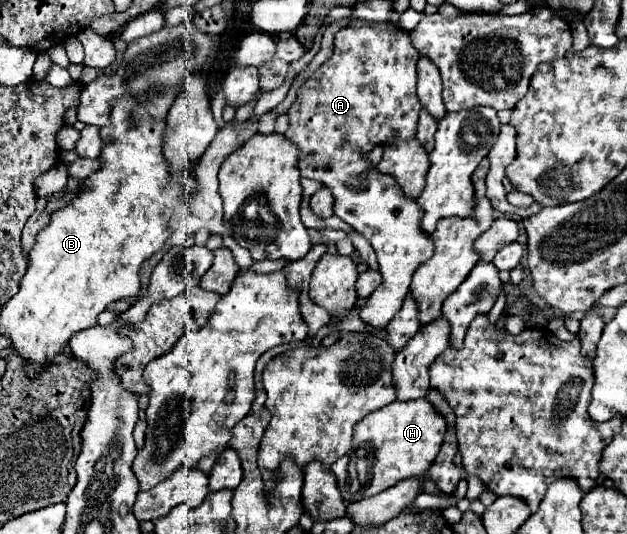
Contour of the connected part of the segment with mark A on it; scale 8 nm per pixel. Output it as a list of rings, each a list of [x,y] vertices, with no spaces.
[[[350,23],[336,33],[334,53],[332,57],[298,89],[296,101],[288,109],[290,129],[286,131],[292,143],[300,149],[298,167],[302,177],[316,179],[324,183],[334,195],[334,215],[354,227],[360,235],[364,235],[374,247],[380,263],[382,285],[370,295],[368,303],[360,311],[360,319],[372,327],[386,327],[394,313],[402,307],[402,301],[410,289],[412,275],[420,263],[432,257],[434,239],[420,227],[422,209],[416,199],[406,197],[402,187],[393,176],[378,173],[370,169],[366,153],[376,145],[384,145],[392,141],[392,137],[404,140],[415,137],[417,131],[420,101],[416,97],[416,61],[420,53],[412,47],[408,31],[400,27],[360,27],[366,23]]]

